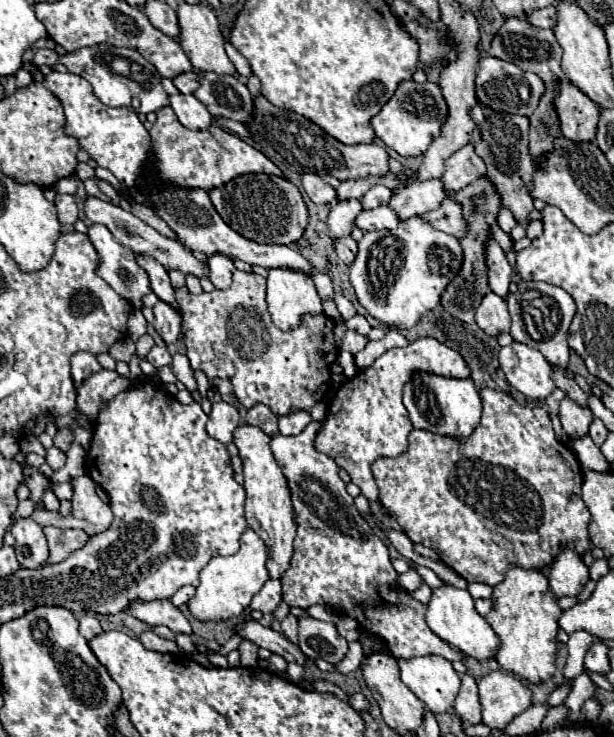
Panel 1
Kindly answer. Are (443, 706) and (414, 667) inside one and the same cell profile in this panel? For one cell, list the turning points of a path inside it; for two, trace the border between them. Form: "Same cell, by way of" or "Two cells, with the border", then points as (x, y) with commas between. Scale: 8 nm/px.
Same cell, by way of (431, 689), (423, 670)

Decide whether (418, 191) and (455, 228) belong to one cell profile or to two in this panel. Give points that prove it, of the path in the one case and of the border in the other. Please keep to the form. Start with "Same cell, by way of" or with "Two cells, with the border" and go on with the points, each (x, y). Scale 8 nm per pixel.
Two cells, with the border (420, 216), (425, 212), (436, 210), (447, 198), (450, 198), (451, 196)

